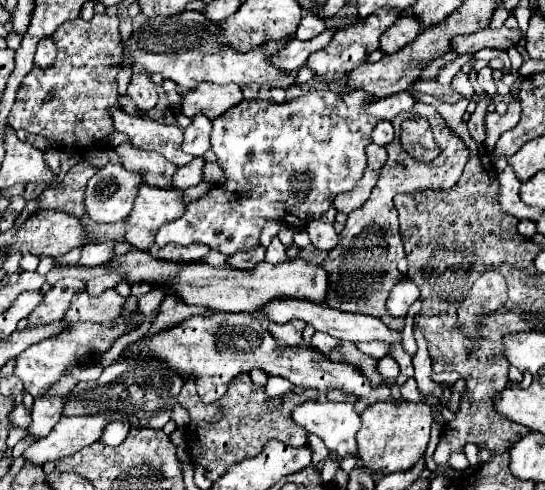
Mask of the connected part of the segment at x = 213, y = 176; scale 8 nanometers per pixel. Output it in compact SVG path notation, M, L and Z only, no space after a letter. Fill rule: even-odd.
M206 162L203 170L204 181L208 183L223 184L226 181L223 170L217 162Z

